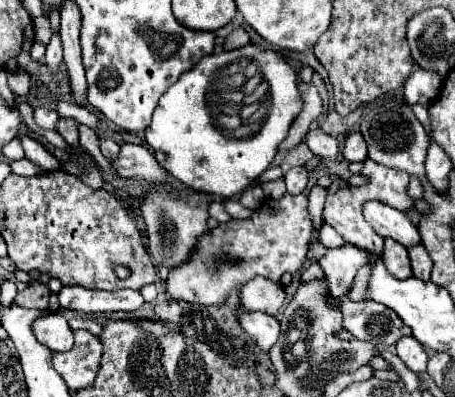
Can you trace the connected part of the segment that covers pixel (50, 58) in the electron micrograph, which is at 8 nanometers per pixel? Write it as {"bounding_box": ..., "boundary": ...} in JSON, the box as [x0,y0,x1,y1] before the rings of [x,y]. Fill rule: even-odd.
{"bounding_box":[45,34,63,76],"boundary":[[[53,34],[51,42],[47,44],[47,52],[45,52],[45,66],[51,70],[51,74],[55,76],[59,72],[59,66],[63,62],[63,48],[61,48],[61,40],[57,34]]]}

